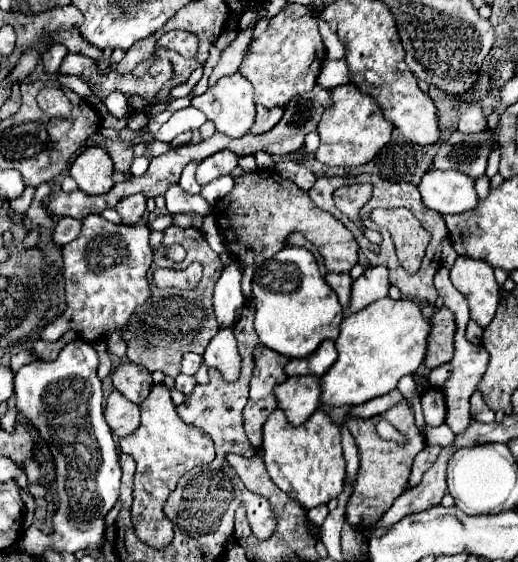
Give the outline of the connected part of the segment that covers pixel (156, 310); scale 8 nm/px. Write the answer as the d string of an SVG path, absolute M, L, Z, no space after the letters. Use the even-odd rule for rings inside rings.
M170 227L164 231L164 239L162 245L172 245L172 243L180 243L188 255L186 255L186 265L190 265L192 261L198 261L204 267L204 277L198 283L196 289L192 291L178 291L178 289L158 289L154 283L150 283L150 291L152 295L148 297L148 301L144 305L140 305L132 317L128 319L128 323L120 329L120 335L126 343L126 355L132 363L138 363L142 367L146 367L150 373L152 371L162 371L164 375L176 377L180 373L180 361L182 355L192 351L202 355L208 341L216 335L218 325L216 325L216 317L212 313L212 293L214 293L214 285L222 273L222 265L218 254L215 253L208 245L208 241L204 239L204 235L194 229L182 229L182 227Z

